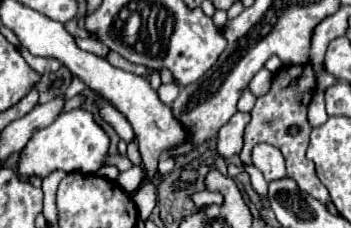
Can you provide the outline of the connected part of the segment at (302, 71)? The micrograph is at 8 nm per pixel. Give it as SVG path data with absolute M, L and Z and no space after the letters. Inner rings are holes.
M296 65L296 67L282 67L274 81L272 81L272 89L264 95L258 97L254 109L252 109L252 121L246 127L246 135L244 135L244 149L240 153L242 163L250 163L250 151L254 145L258 143L272 143L276 149L282 151L284 159L286 159L286 167L288 167L288 177L294 179L298 183L298 187L302 191L306 191L308 195L314 195L320 203L328 203L328 191L326 187L320 183L320 179L316 177L314 171L314 163L306 159L306 147L308 147L308 135L312 131L312 127L308 125L306 119L306 107L312 99L312 91L316 87L316 77L310 65ZM296 127L298 133L290 135L290 129Z

